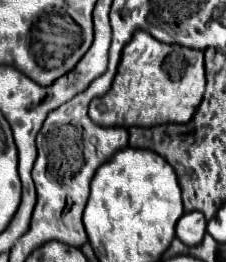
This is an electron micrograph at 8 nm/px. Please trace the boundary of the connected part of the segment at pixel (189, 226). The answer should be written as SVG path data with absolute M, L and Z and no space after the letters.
M201 212L183 214L181 220L177 222L177 238L185 246L197 246L197 244L201 244L203 236L205 236L205 224L207 222L201 216Z

